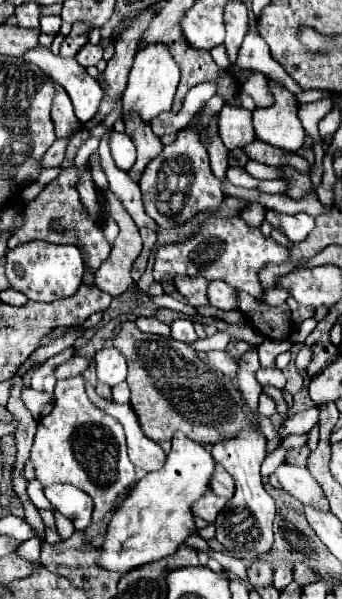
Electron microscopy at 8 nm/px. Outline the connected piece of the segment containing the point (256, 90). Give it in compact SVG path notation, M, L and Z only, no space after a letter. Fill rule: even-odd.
M253 71L253 77L243 83L243 89L247 89L247 95L253 97L257 107L271 107L275 99L271 97L271 91L267 87L267 79L263 79L261 73Z

